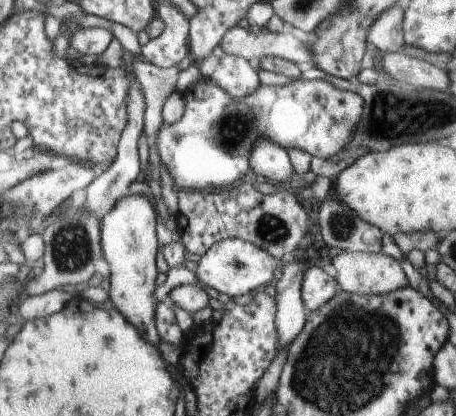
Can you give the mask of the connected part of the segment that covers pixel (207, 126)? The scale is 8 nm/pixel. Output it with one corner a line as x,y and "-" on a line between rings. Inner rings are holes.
202,77
187,88
182,96
185,101
184,113
180,120
172,124
162,122
156,138
156,154
161,164
170,170
176,188
188,192
227,189
254,177
252,150
266,138
274,140
286,150
299,148
309,152
311,157
330,158
350,140
356,123
362,116
363,101
360,95
340,92
322,79
298,78
291,84
280,86
261,84
250,96
232,98
224,86
218,86
218,82
210,82
210,78

